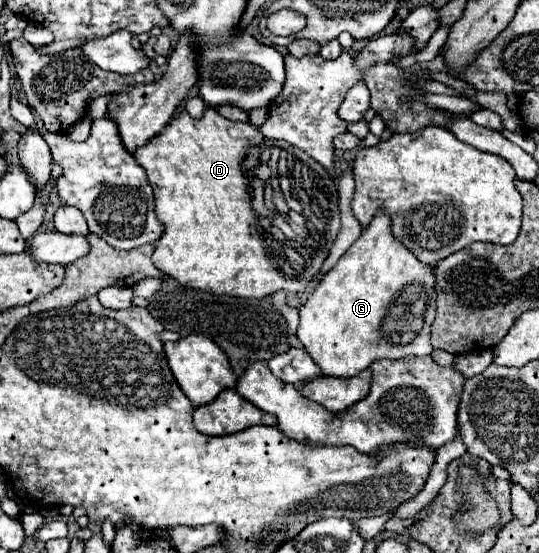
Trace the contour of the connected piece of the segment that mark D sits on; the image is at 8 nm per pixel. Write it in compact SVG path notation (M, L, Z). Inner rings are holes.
M208 107L200 119L190 117L188 111L180 111L172 117L162 133L158 133L146 145L134 151L136 161L148 173L148 181L154 189L156 217L164 225L164 233L156 241L156 251L152 255L154 265L162 273L178 279L186 287L234 297L260 299L280 289L292 293L306 291L312 277L320 271L324 259L328 257L328 251L336 241L340 229L336 183L312 157L296 149L294 159L300 163L302 189L308 195L308 203L304 205L302 215L310 221L306 221L304 225L272 223L270 217L258 215L254 211L250 179L242 171L248 149L260 145L262 141L264 135L254 125L228 121L216 109Z

